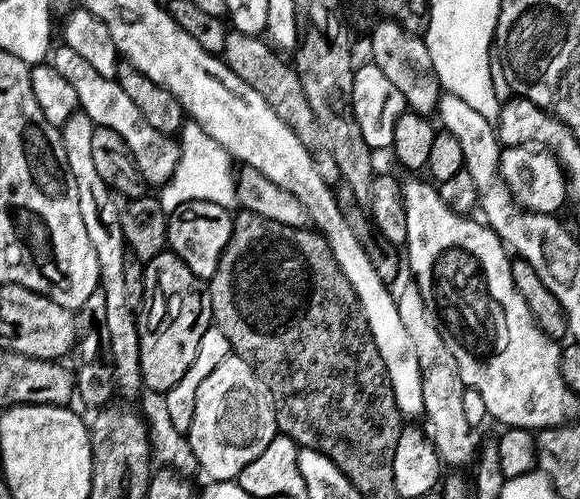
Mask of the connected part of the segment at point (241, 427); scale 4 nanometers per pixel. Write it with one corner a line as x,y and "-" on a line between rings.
229,353
214,373
198,385
194,417
186,438
197,458
199,470
205,471
212,481
235,480
242,469
274,441
277,433
276,409
268,390
245,359

